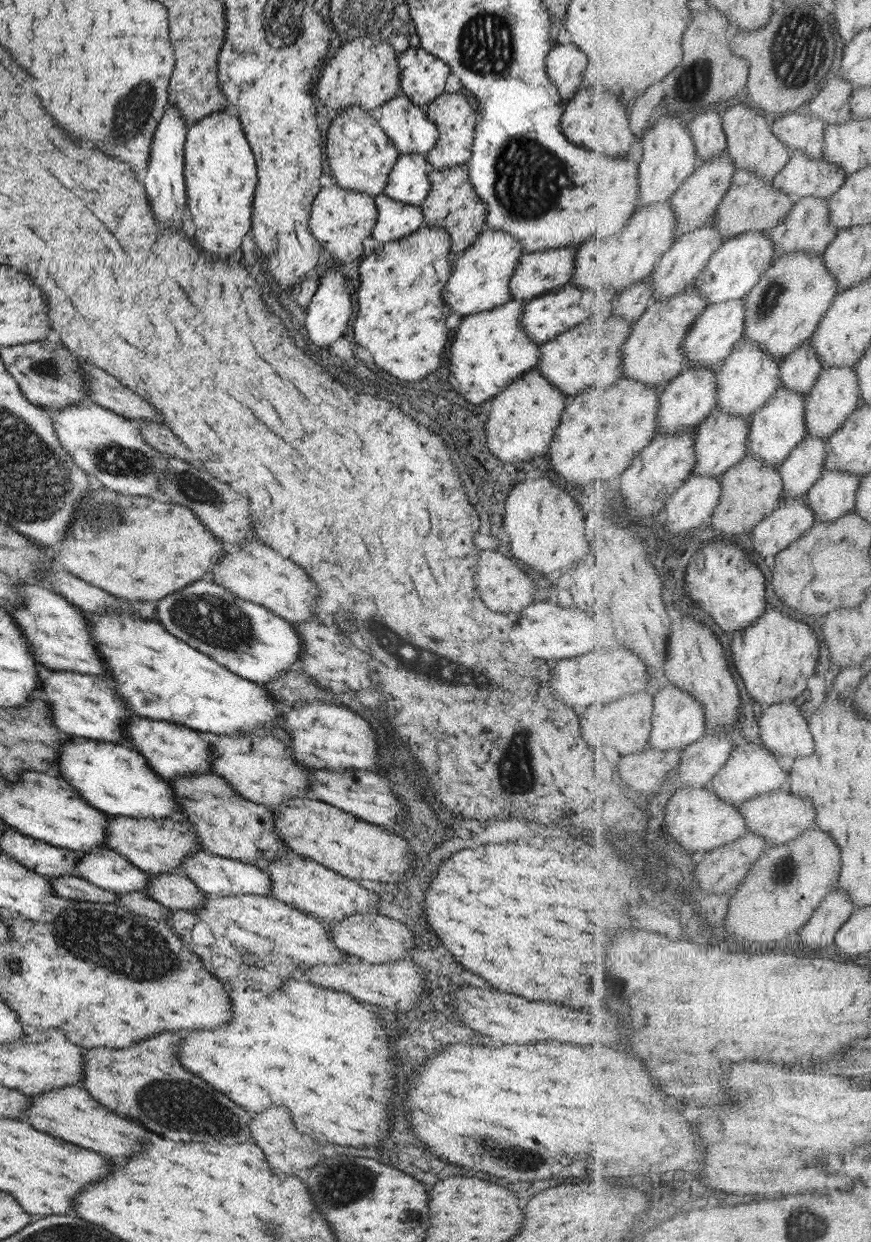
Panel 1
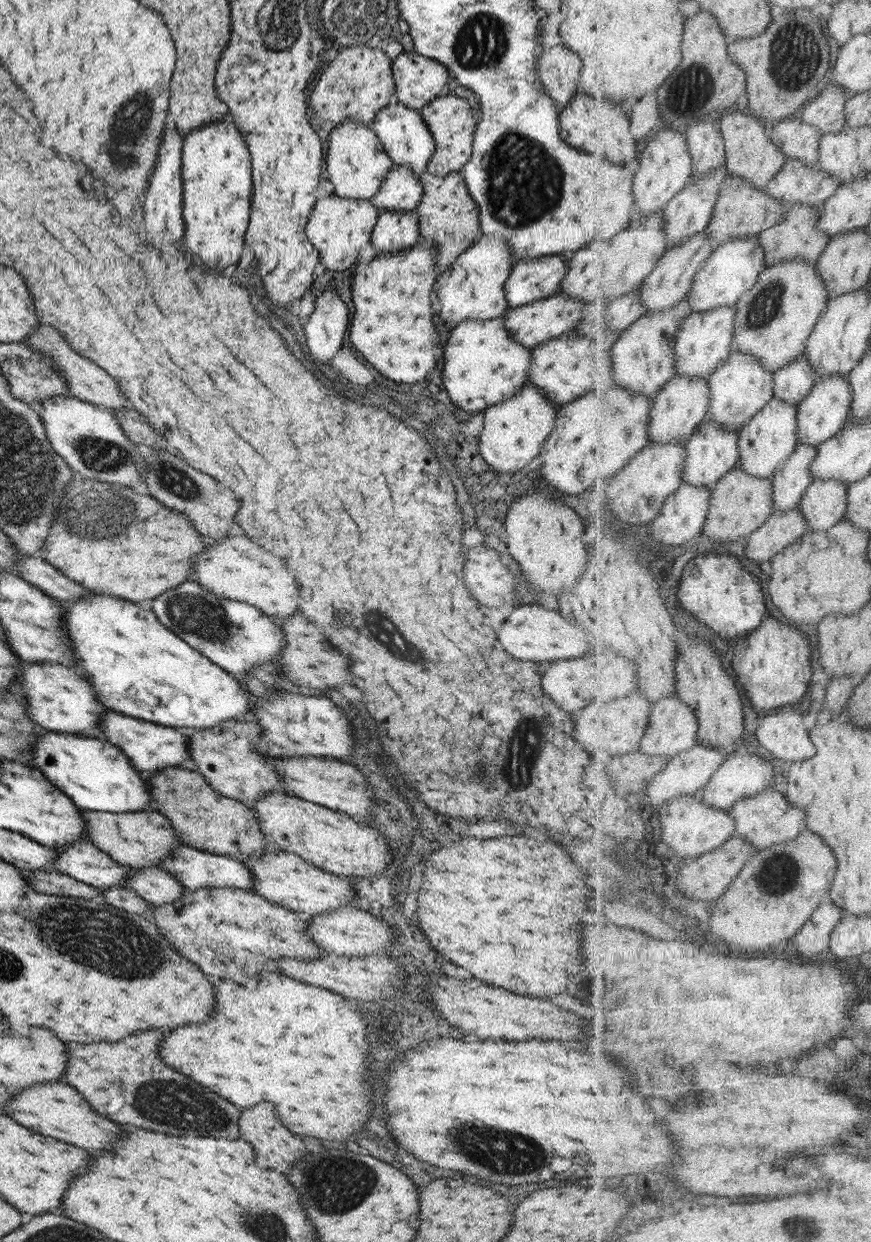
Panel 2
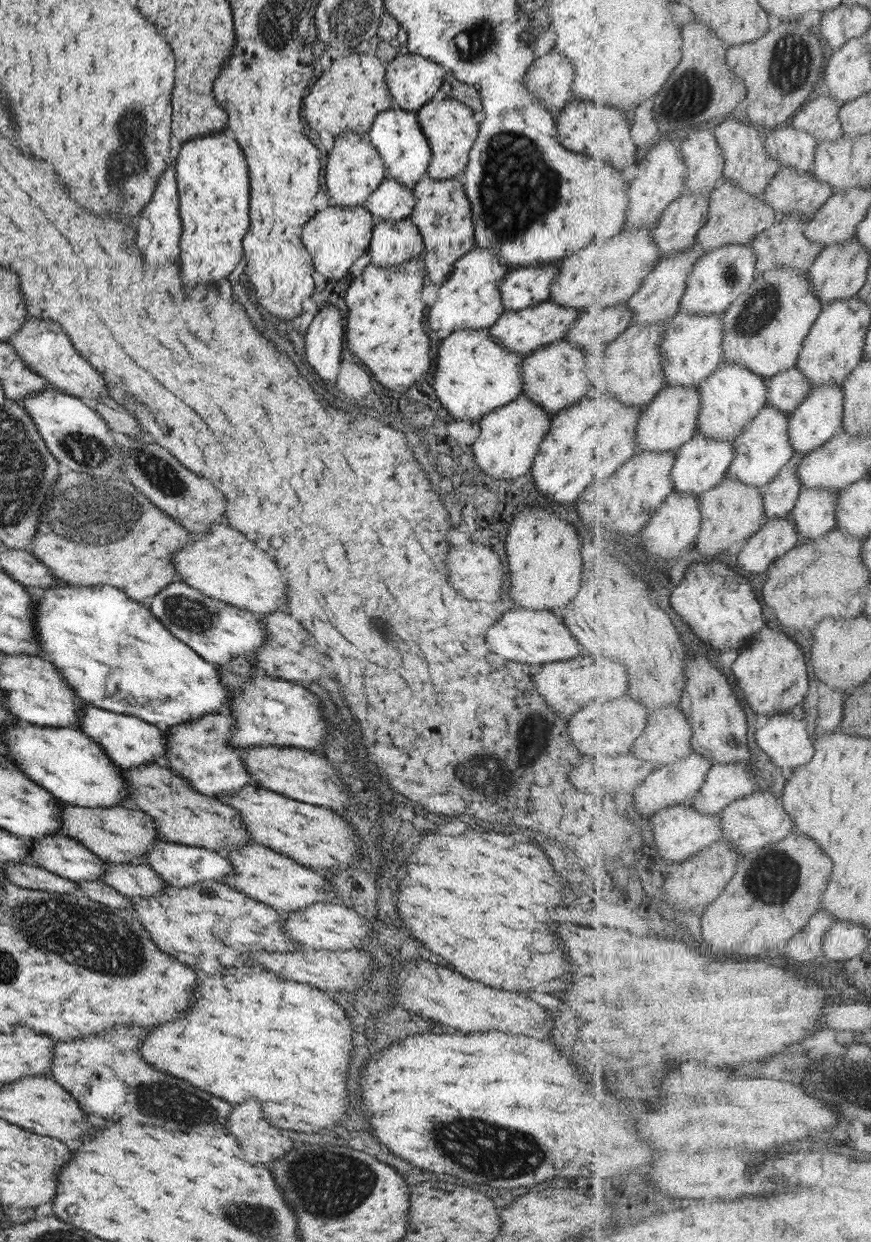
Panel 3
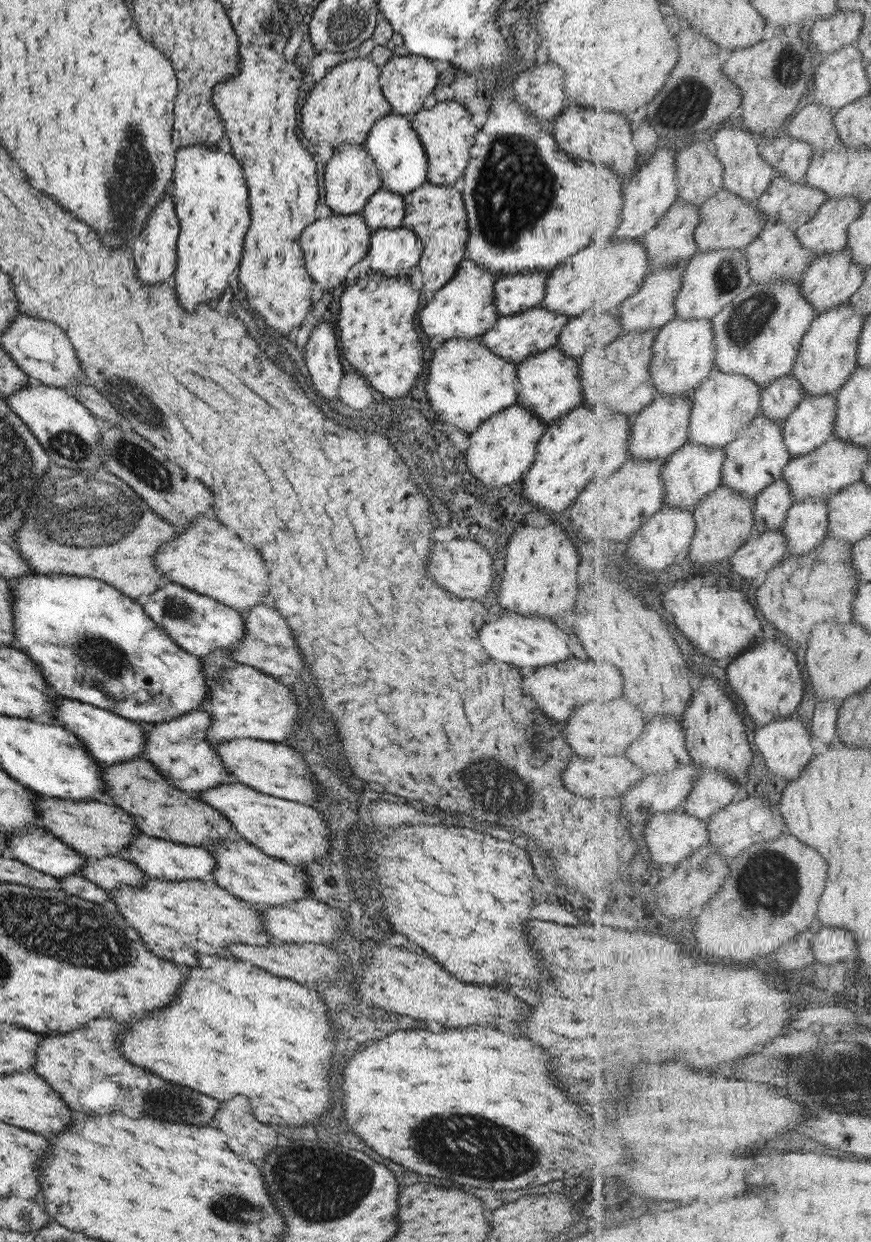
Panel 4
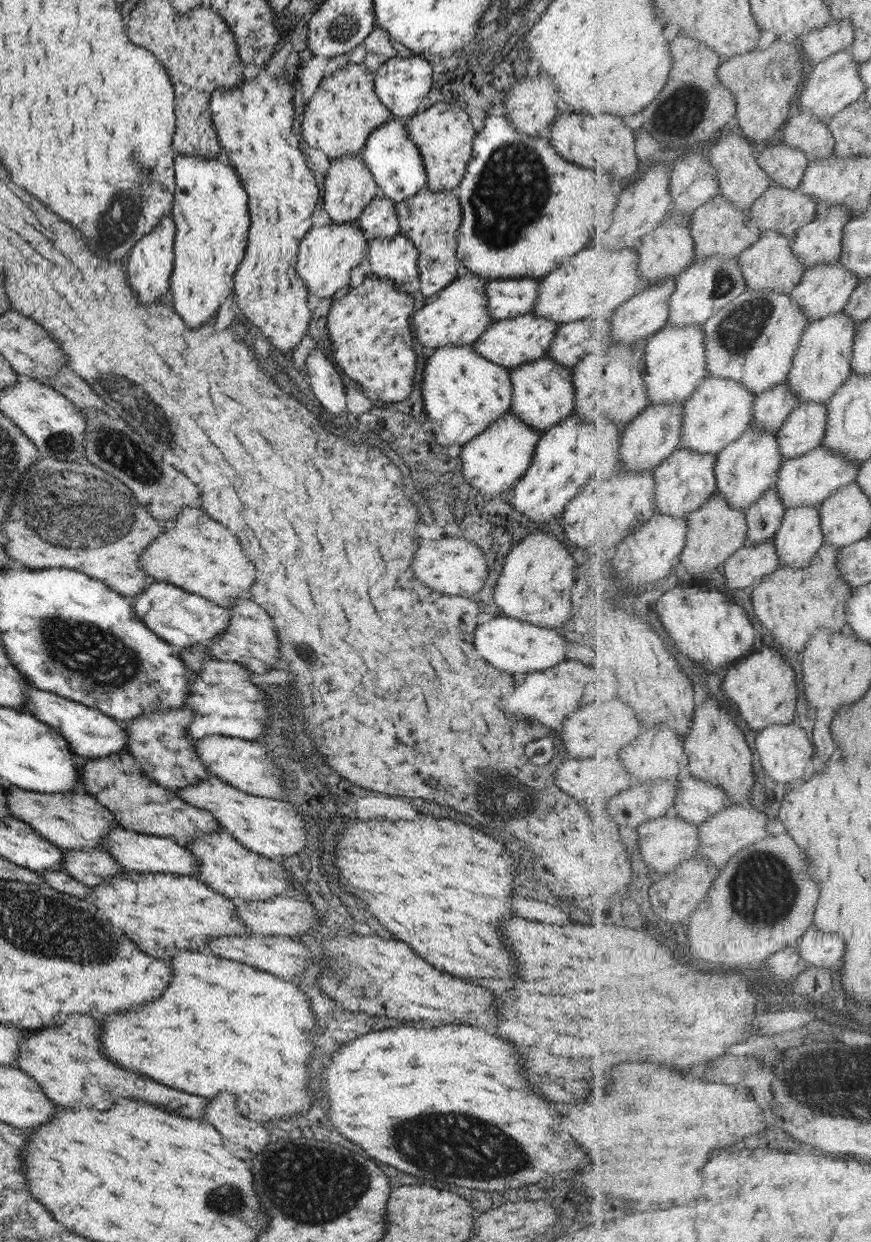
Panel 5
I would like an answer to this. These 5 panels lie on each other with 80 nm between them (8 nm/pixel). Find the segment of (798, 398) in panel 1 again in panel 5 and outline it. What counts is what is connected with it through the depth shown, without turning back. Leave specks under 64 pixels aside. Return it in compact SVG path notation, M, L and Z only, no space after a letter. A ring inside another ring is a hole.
M757 429L757 436L751 442L736 442L724 449L717 456L716 477L717 493L721 493L730 507L747 509L756 503L779 478L779 471L785 459L781 456L780 445L777 444L778 433L767 429Z

